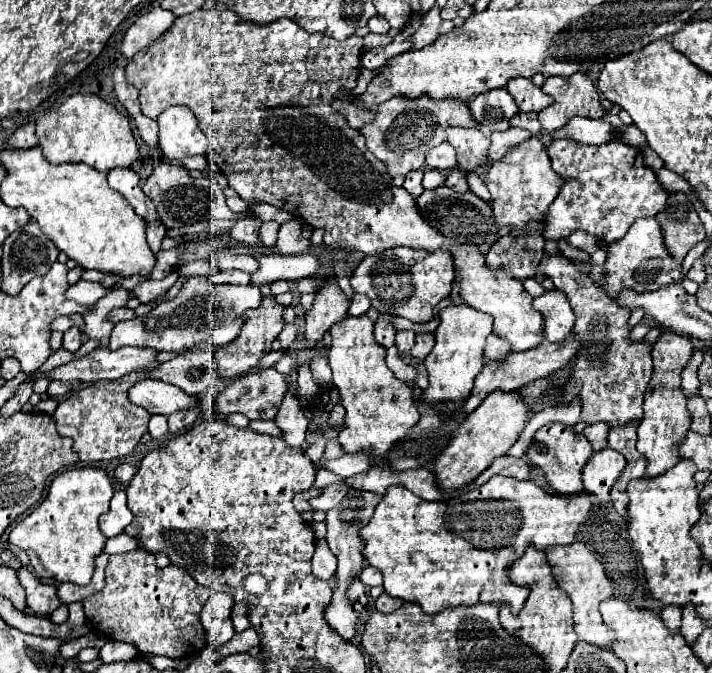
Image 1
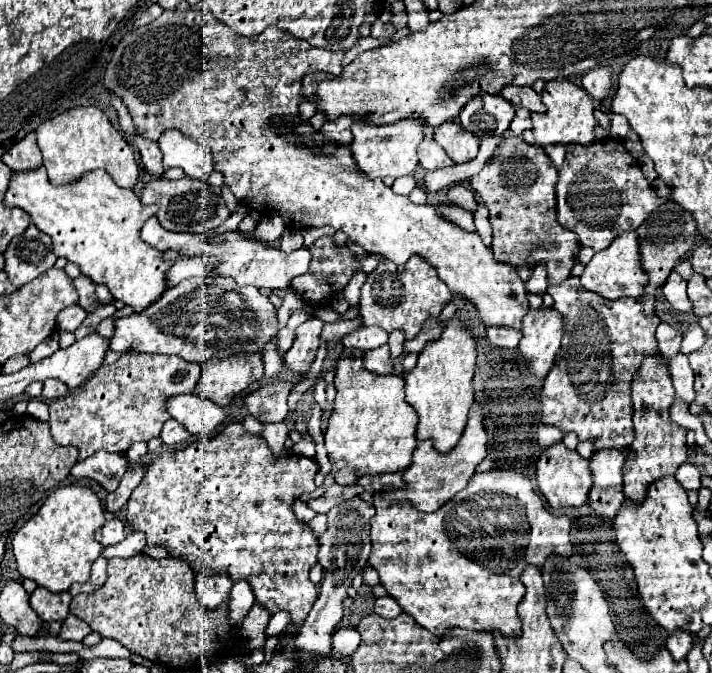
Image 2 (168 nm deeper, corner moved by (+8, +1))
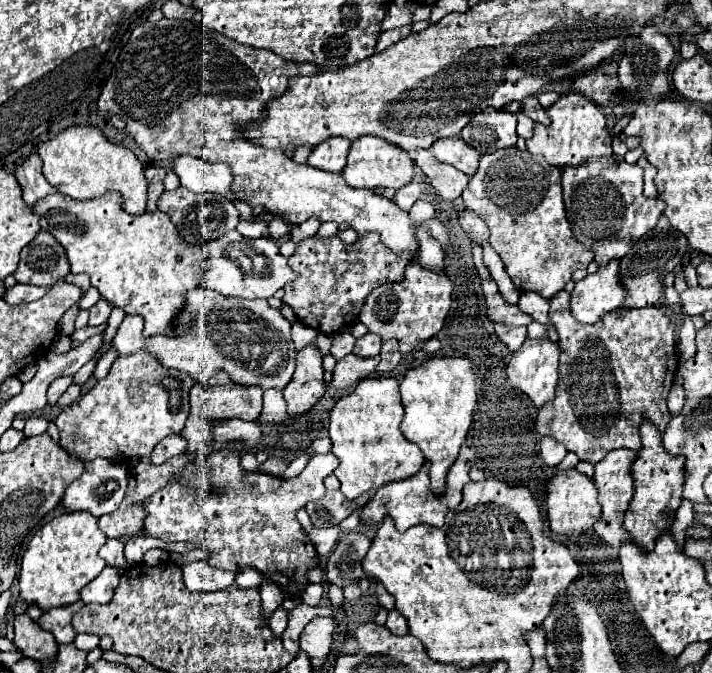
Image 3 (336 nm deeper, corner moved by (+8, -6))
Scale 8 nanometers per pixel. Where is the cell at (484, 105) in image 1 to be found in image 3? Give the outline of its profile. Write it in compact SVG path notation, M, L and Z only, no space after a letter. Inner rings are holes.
M486 109L476 113L468 127L462 129L462 139L480 153L492 153L516 145L516 115L500 109Z

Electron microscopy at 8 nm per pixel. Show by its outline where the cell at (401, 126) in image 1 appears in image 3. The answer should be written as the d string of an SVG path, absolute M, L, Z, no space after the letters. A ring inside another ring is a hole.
M360 137L356 141L352 141L350 145L350 153L348 153L348 163L342 171L344 181L350 187L356 189L376 189L376 187L390 187L390 189L400 189L404 185L408 185L414 177L414 161L408 153L400 151L398 147L386 143L380 137Z

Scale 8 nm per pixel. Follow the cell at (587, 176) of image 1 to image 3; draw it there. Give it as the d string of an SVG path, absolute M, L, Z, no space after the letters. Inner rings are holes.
M616 155L602 157L602 163L588 161L582 167L564 167L562 187L570 227L576 239L596 253L594 261L600 267L628 255L636 239L652 231L664 211L664 203L642 195L642 167L628 165Z

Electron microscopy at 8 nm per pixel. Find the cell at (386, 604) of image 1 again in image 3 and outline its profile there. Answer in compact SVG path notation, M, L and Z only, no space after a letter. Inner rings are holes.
M392 609L388 613L388 621L386 621L386 627L394 633L394 635L406 635L408 633L408 623L404 619L404 615L396 609Z

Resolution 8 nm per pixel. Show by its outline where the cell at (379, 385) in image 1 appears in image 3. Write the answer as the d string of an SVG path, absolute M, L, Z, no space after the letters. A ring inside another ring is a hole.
M392 377L360 381L358 387L348 397L342 397L330 411L332 453L340 461L334 473L342 483L340 491L348 499L356 499L366 491L394 481L408 479L416 475L424 465L422 451L404 439L400 431L402 415L404 409L400 403L398 381Z

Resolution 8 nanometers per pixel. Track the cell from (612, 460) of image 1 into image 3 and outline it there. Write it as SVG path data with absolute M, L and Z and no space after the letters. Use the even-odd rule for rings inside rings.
M614 449L600 463L594 465L594 485L598 487L598 493L600 493L598 503L602 507L602 519L594 525L594 533L600 537L602 543L610 545L616 555L620 545L630 541L628 531L622 529L622 519L624 519L624 511L628 509L628 503L632 501L632 491L634 491L632 463L636 461L636 455L638 453L632 449Z

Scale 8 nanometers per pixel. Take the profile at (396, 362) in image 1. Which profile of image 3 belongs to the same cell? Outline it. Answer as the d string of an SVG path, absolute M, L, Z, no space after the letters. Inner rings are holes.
M354 353L346 355L344 359L336 361L330 387L334 387L334 389L348 389L348 387L356 385L358 381L374 375L376 363L378 363L378 357L364 359L364 357L358 357Z

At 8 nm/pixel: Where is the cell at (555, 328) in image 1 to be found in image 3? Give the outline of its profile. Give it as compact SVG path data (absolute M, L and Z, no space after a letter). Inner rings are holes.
M526 339L506 367L512 387L532 399L536 409L554 399L558 381L558 345L550 339Z

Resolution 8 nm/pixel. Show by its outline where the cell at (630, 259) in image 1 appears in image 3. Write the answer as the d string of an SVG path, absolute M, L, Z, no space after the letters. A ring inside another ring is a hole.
M610 261L576 283L570 297L570 311L580 323L592 325L606 313L618 309L624 297L626 291L618 281L618 261Z

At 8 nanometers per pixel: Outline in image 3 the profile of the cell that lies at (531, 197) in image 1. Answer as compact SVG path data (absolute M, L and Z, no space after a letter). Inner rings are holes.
M508 147L490 155L482 155L476 175L470 179L466 191L462 193L466 209L474 211L488 225L490 245L504 261L506 273L510 275L514 287L518 291L534 291L546 299L562 291L564 285L572 279L572 273L576 269L586 269L588 263L594 259L592 251L580 241L576 241L576 237L572 235L564 211L560 179L562 171L546 163L544 157L530 155L528 151L518 151L516 147Z

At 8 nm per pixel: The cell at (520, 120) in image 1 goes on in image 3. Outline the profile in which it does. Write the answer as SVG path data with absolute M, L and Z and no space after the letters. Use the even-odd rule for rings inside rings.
M524 113L518 115L518 135L524 139L532 137L532 129L534 129L534 121L530 117L526 117Z

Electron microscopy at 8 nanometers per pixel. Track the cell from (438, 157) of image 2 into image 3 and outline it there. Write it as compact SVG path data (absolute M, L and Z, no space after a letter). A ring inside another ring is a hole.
M426 149L414 151L414 161L424 171L428 183L444 201L456 201L468 185L468 177L462 171L454 169L452 165L436 161L434 155Z

